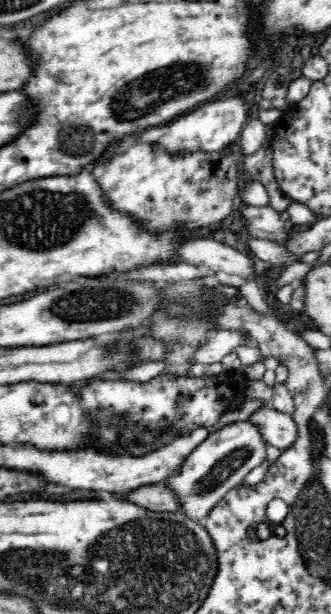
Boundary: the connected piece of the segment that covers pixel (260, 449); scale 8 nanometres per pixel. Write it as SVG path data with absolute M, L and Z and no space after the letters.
M249 419L227 423L198 444L184 460L181 470L164 484L177 493L182 511L190 519L201 521L232 487L243 483L244 477L266 460L266 446L259 427Z

